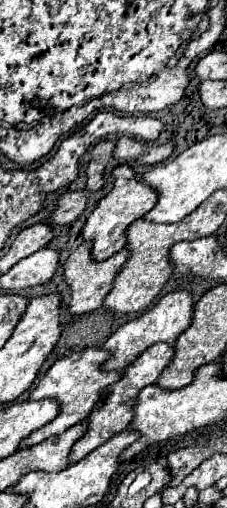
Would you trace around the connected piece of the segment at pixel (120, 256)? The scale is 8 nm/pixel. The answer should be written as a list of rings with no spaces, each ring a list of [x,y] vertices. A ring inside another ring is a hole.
[[[85,240],[65,262],[65,282],[69,284],[71,292],[73,292],[73,300],[71,300],[71,314],[87,314],[93,312],[97,308],[103,306],[103,298],[111,292],[113,288],[113,280],[119,274],[119,270],[123,268],[123,264],[129,260],[129,250],[121,250],[115,256],[111,256],[105,262],[93,262],[91,256],[91,248],[93,242]]]

